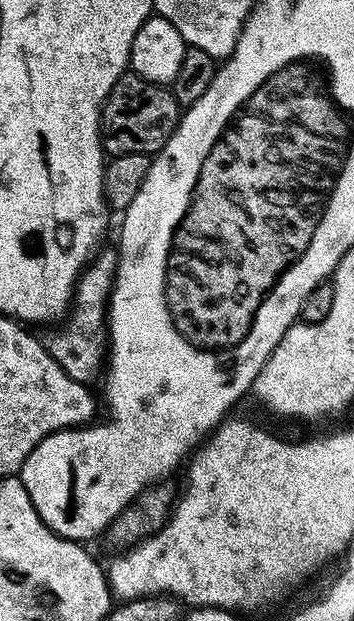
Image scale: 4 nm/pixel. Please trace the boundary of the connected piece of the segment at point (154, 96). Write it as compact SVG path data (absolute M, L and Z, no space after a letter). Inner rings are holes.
M127 71L111 87L101 105L101 147L110 158L119 155L156 155L169 141L183 116L172 88Z

